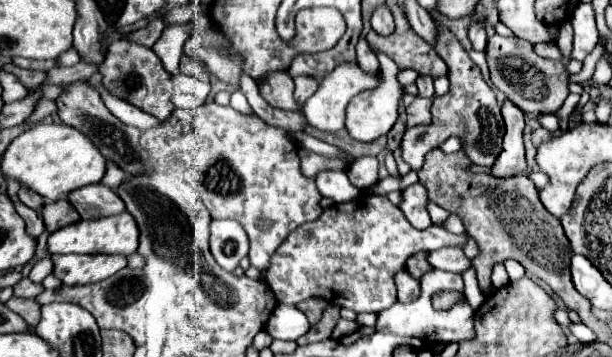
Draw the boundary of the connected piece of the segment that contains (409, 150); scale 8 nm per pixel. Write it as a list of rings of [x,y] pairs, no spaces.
[[[436,23],[438,37],[434,51],[446,61],[450,73],[450,91],[442,97],[434,97],[432,105],[432,123],[430,125],[418,125],[410,127],[404,133],[402,139],[402,157],[404,161],[418,171],[422,167],[424,155],[444,143],[448,137],[458,137],[462,143],[462,151],[466,151],[468,159],[474,165],[490,167],[494,165],[494,159],[498,157],[498,151],[502,151],[502,135],[504,135],[504,119],[500,113],[500,105],[496,101],[494,91],[488,87],[488,83],[482,79],[480,69],[474,65],[474,61],[468,57],[464,47],[458,43],[458,39],[452,35],[450,29],[446,29],[442,23]]]

